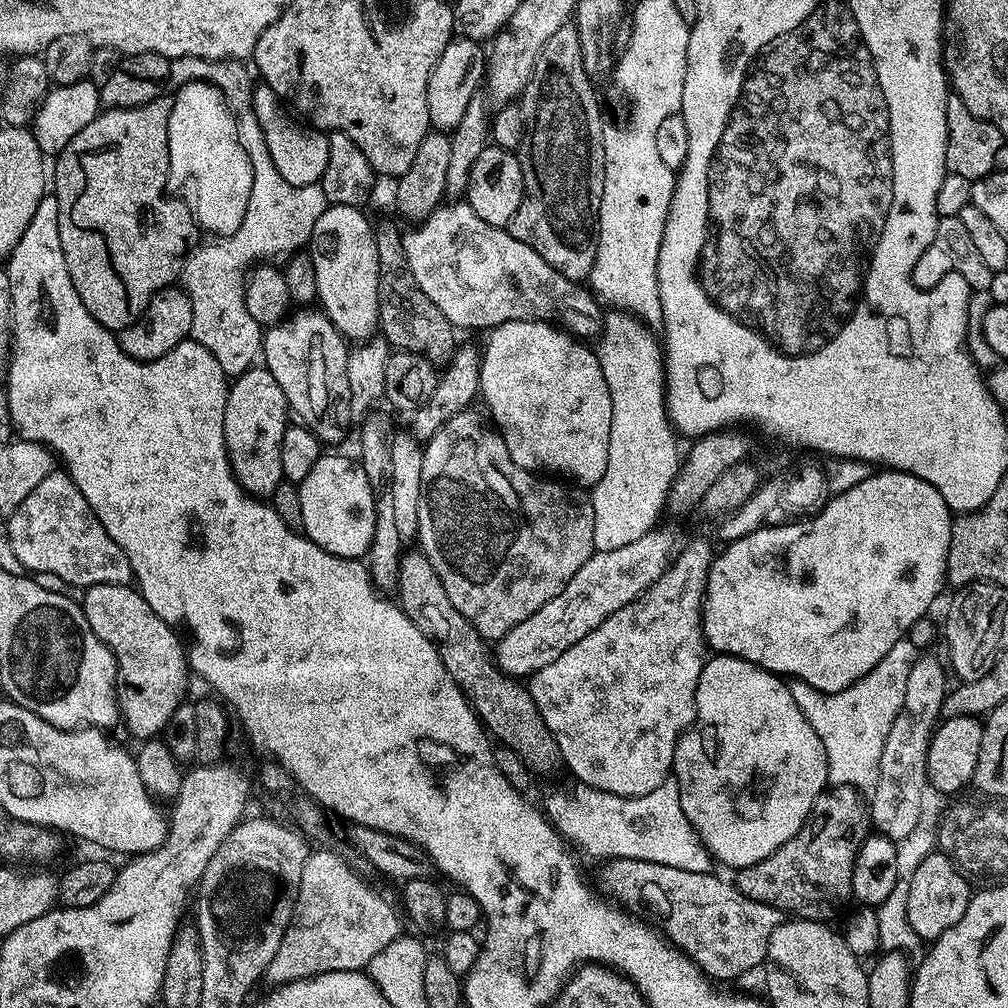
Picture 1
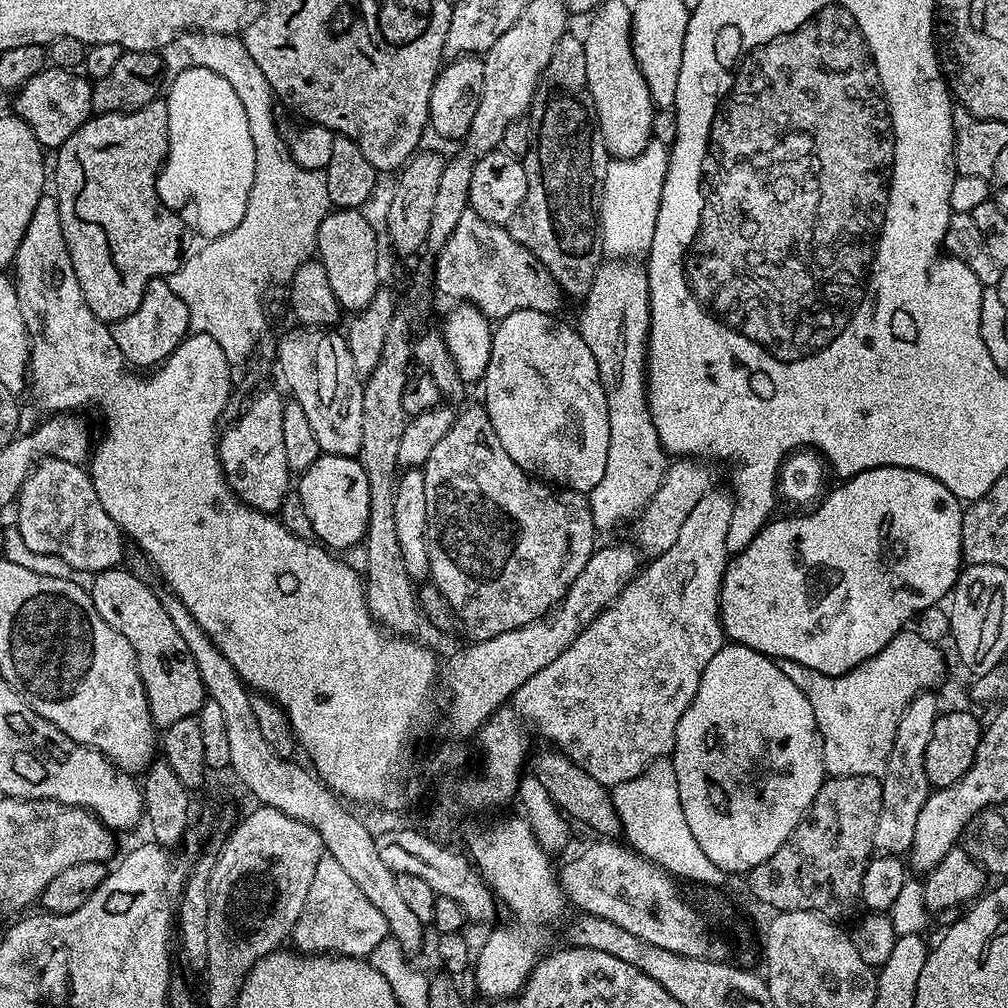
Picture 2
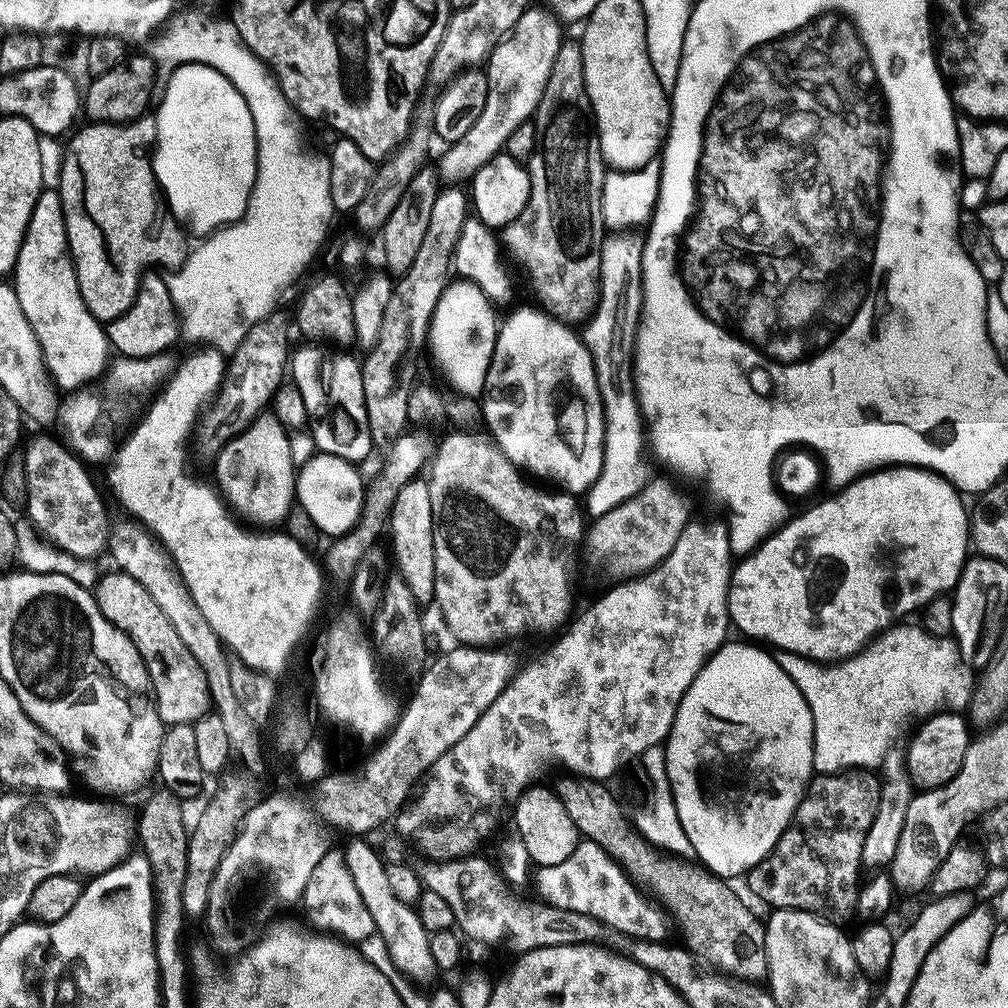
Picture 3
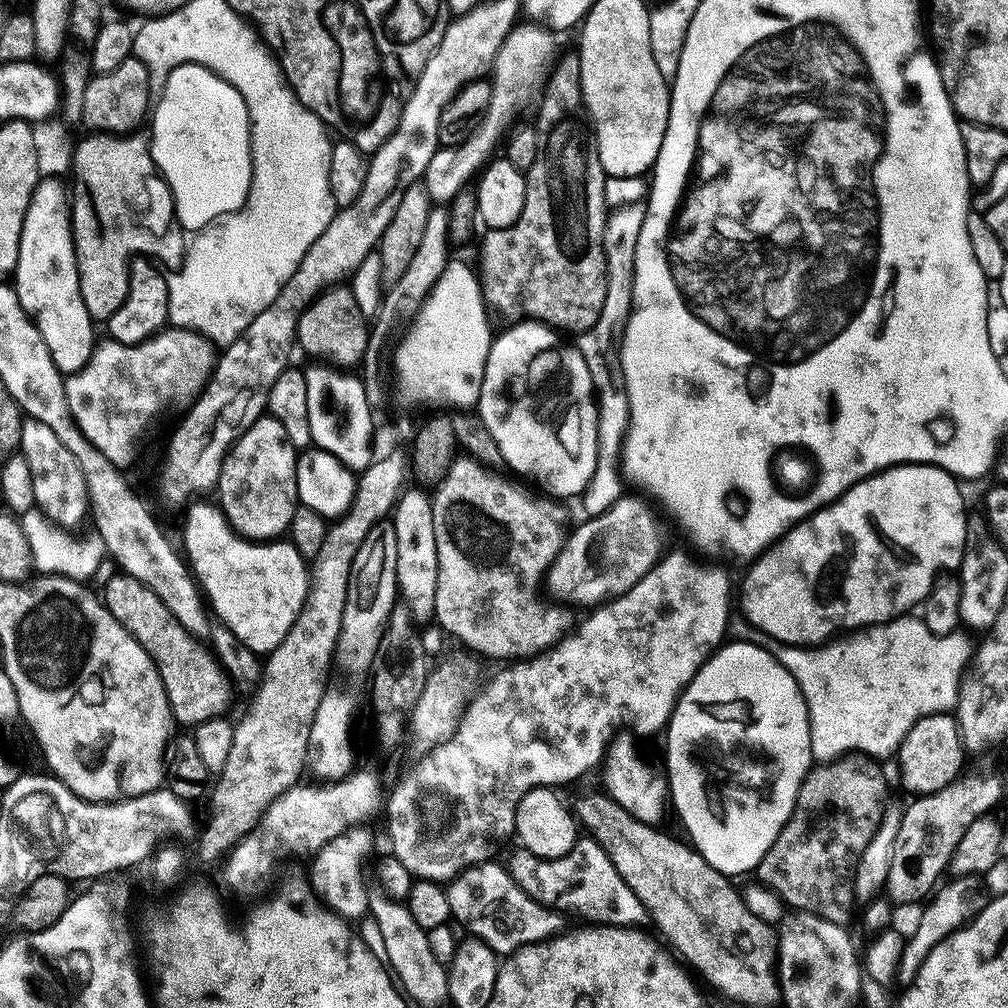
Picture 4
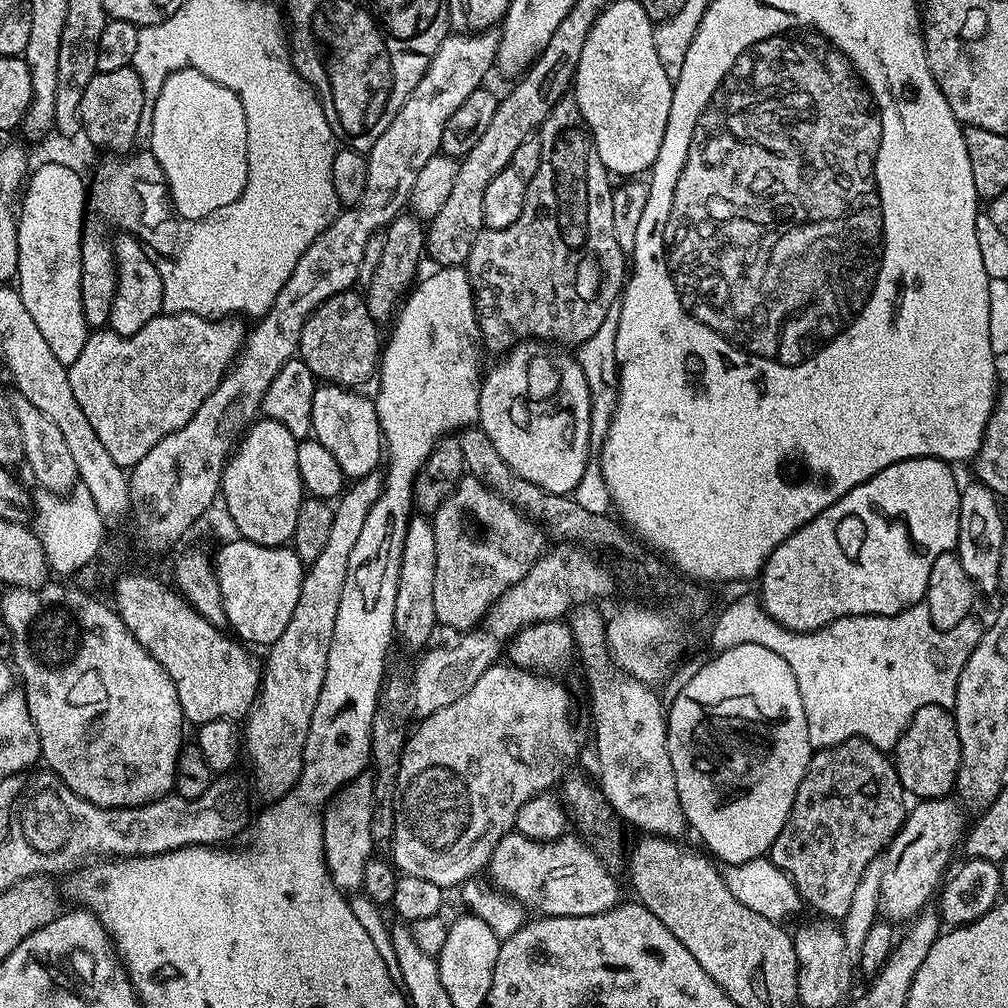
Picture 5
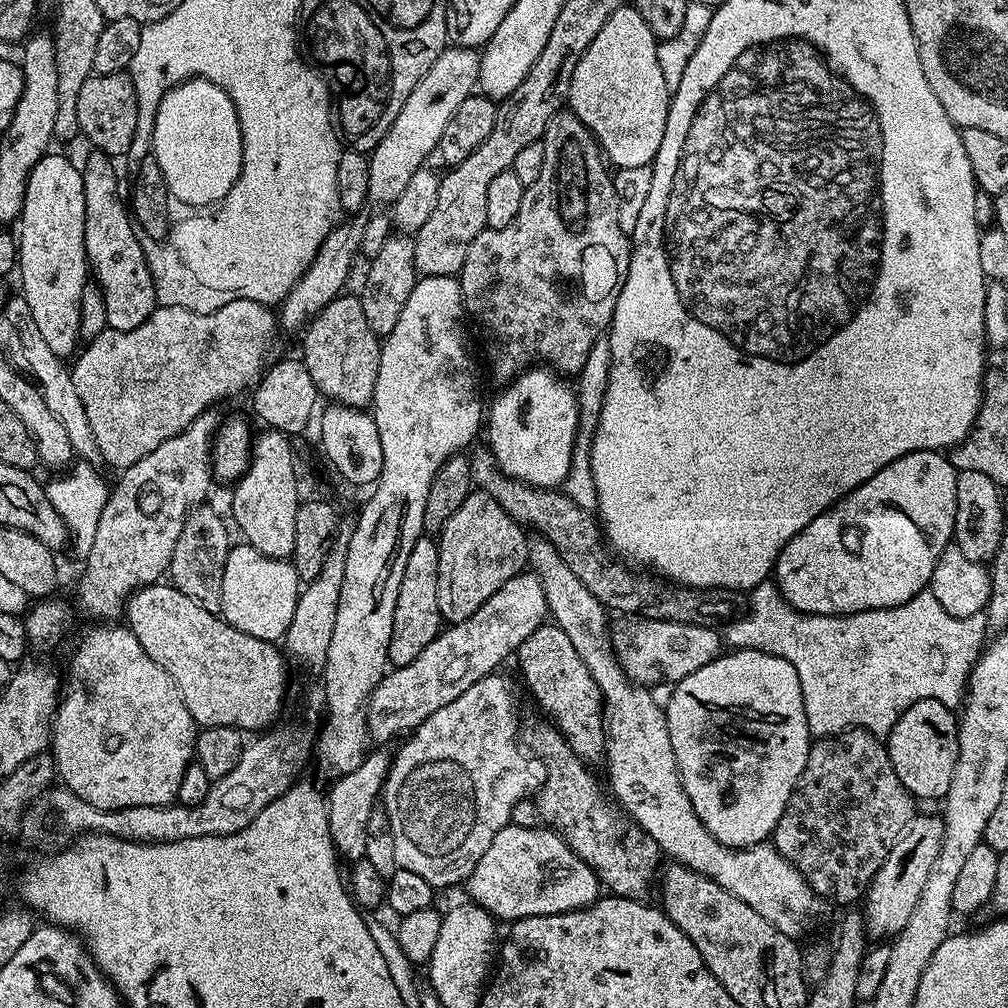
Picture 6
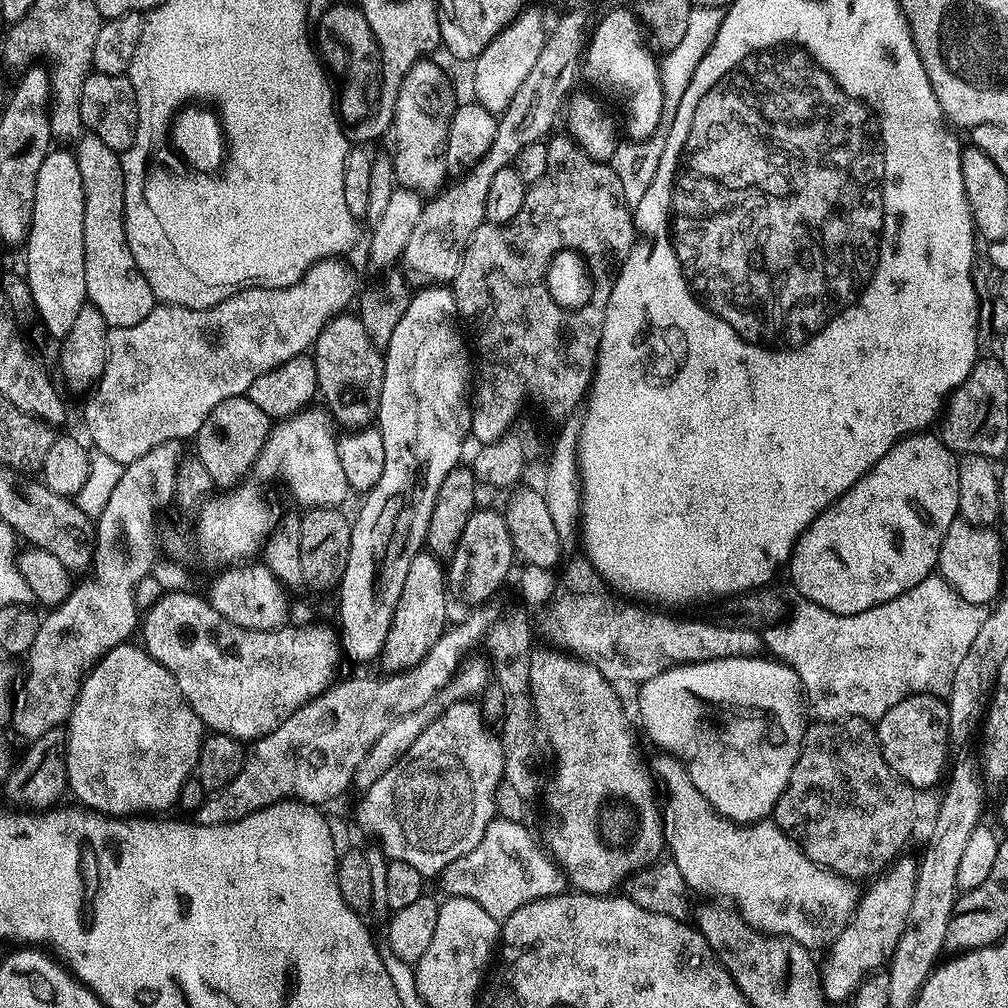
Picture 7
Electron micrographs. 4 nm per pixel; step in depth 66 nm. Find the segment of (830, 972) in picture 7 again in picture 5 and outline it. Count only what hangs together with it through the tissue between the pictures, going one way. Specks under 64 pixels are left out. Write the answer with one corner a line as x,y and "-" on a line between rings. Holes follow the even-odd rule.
952,798
920,800
917,808
913,812
911,809
905,815
904,824
883,853
884,869
879,915
884,920
911,921
917,914
925,911
927,904
924,903
931,896
933,899
934,893
945,877
944,867
948,864
948,858
955,846
957,849
966,828
964,816
960,813
961,805
953,800

